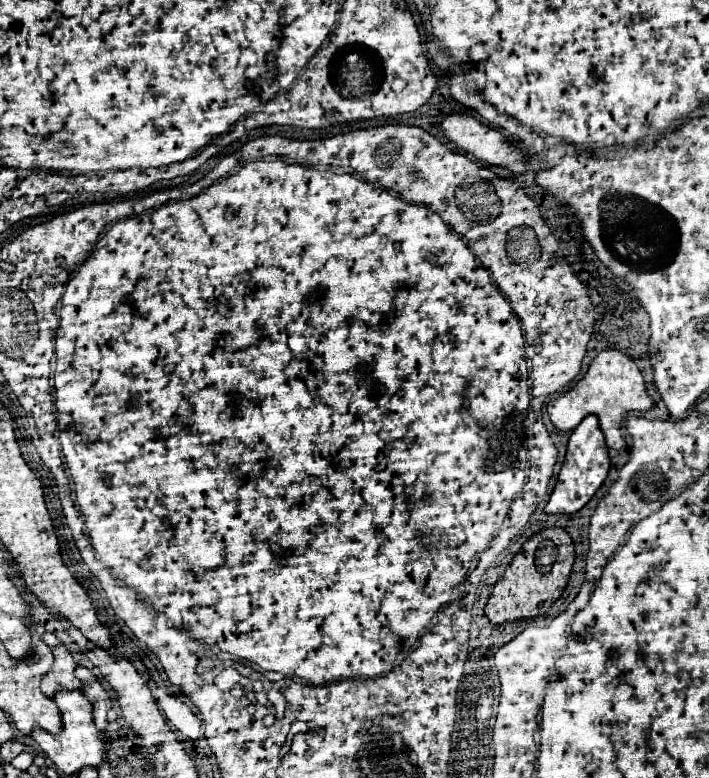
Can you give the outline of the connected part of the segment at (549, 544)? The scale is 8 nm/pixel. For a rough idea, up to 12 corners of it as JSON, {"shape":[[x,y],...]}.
{"shape":[[563,528],[515,554],[485,606],[491,624],[545,614],[573,568]]}

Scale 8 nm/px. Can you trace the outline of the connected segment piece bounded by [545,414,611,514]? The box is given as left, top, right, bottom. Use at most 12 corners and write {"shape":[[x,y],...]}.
{"shape":[[599,420],[573,432],[549,514],[581,510],[611,464]]}

